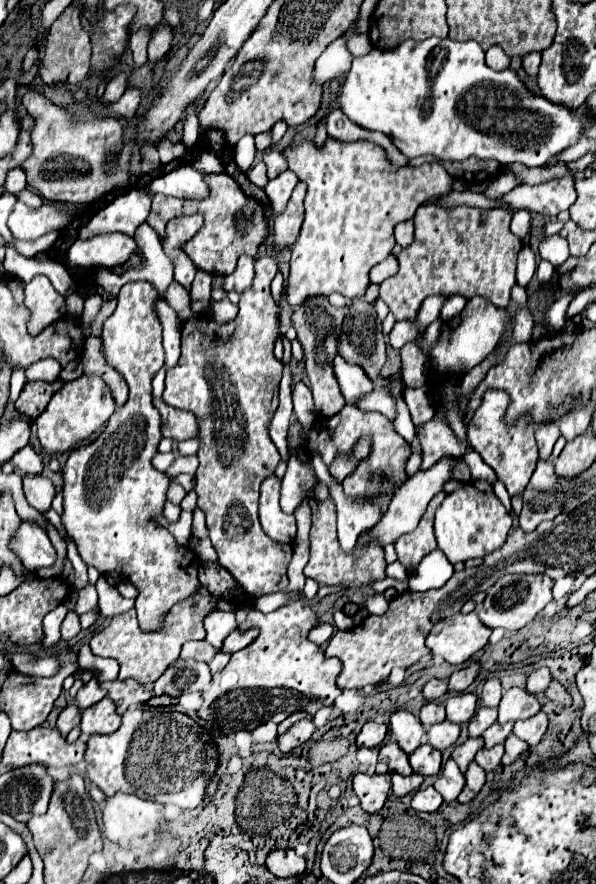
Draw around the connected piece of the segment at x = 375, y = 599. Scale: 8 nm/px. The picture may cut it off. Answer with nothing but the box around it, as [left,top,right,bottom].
[365,594,389,614]

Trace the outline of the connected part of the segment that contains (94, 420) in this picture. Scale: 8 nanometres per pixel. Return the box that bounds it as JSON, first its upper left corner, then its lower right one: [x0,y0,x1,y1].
[37,376,115,452]

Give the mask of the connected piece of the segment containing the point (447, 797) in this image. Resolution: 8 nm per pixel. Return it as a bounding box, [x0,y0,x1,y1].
[435,760,465,802]

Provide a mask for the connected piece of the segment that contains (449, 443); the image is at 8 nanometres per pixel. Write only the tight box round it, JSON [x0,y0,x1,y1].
[417,418,465,470]

